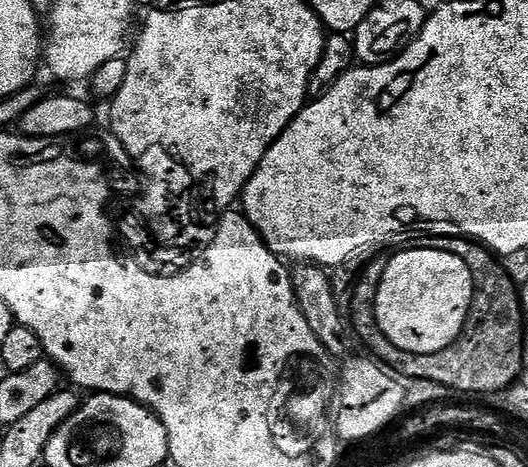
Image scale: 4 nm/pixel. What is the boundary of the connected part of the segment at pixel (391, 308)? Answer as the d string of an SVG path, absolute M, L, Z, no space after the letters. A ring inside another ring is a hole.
M412 247L388 258L382 282L378 285L378 297L375 303L377 326L399 347L408 353L444 353L446 347L463 331L465 320L473 307L473 280L467 263L459 255L447 251Z

